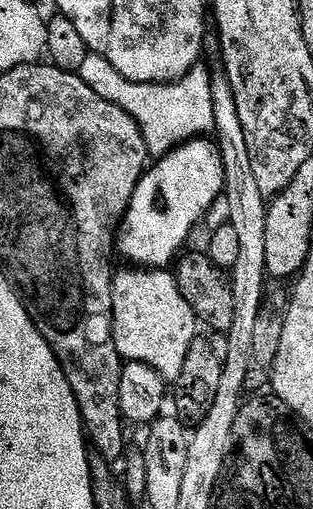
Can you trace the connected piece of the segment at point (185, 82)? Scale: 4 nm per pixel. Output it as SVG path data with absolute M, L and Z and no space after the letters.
M104 63L102 69L102 93L106 101L118 105L118 109L126 109L126 113L134 117L138 129L142 129L149 156L165 155L190 139L208 137L215 132L213 72L207 71L204 65L191 67L181 79L176 79L172 83L135 83L122 77L122 73L118 73L118 69L114 69L114 65L109 63Z

